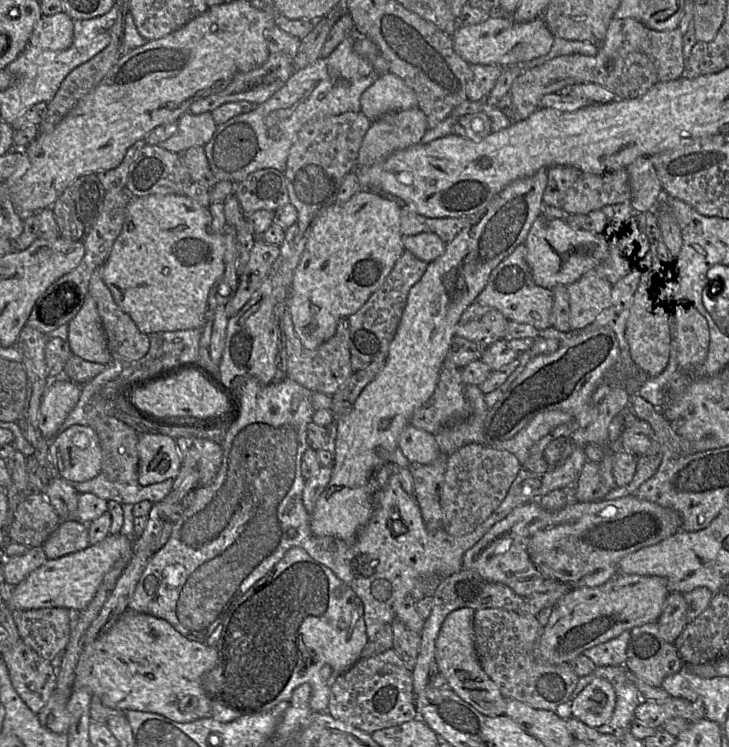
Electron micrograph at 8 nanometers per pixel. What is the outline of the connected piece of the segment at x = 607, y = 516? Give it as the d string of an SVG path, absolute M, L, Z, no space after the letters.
M634 494L613 500L571 502L558 510L548 510L539 503L530 502L516 507L468 549L462 557L462 569L476 572L488 581L505 584L519 596L555 588L596 587L619 573L619 564L625 556L674 535L681 525L681 516L675 510L640 499Z

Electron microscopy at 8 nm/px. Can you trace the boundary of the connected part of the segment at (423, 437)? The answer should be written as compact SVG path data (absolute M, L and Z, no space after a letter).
M411 425L400 434L397 447L411 465L432 464L440 455L435 435Z

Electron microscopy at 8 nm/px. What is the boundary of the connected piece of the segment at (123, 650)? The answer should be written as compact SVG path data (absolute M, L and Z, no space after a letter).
M126 609L98 637L85 646L76 667L73 689L86 689L108 707L160 714L172 721L188 723L211 717L212 704L202 686L202 678L214 668L218 652L203 642L185 638L167 621L150 614Z

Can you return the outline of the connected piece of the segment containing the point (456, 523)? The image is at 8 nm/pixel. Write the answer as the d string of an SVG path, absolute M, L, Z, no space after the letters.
M467 444L450 454L440 497L442 528L457 537L473 532L501 504L521 468L513 454L483 444Z

